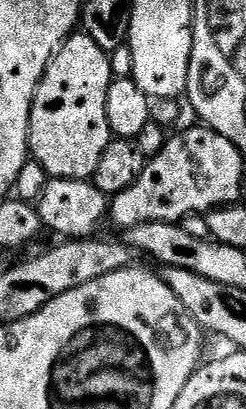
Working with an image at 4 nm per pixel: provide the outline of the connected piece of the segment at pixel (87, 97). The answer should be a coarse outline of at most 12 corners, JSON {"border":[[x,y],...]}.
{"border":[[57,48],[34,94],[28,150],[91,181],[113,140],[109,53]]}

